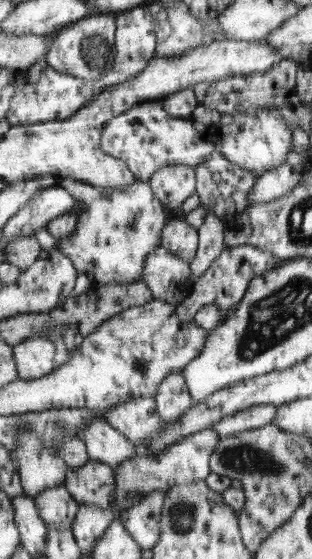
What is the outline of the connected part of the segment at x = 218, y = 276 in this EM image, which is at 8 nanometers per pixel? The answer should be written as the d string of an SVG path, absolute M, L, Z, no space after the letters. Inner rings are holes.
M249 245L225 247L210 267L193 283L192 293L176 305L180 320L191 321L196 312L206 305L216 305L220 315L229 314L240 301L243 301L250 283L260 275L267 273L279 261L270 251L262 251Z

